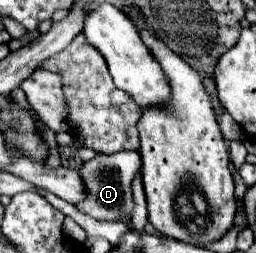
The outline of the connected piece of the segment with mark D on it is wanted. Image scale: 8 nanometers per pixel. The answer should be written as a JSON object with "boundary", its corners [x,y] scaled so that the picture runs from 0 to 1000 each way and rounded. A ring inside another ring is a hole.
{"boundary":[[[461,597],[438,613],[383,613],[305,668],[336,779],[297,802],[297,818],[328,842],[367,858],[375,874],[500,874],[523,842],[523,771],[516,771],[516,715],[547,684],[555,628],[539,597]]]}

